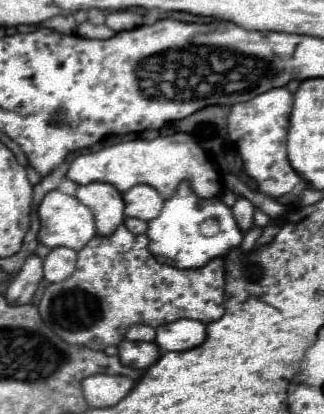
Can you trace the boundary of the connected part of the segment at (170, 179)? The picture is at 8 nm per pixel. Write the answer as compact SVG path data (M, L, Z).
M177 132L171 136L159 136L155 140L127 140L113 146L105 146L97 152L79 154L67 170L67 178L77 184L89 182L109 182L119 192L127 192L131 186L149 184L153 186L165 200L175 194L179 182L191 182L191 190L199 194L199 198L217 198L221 192L219 174L211 164L205 150L195 142L195 138L187 132Z

